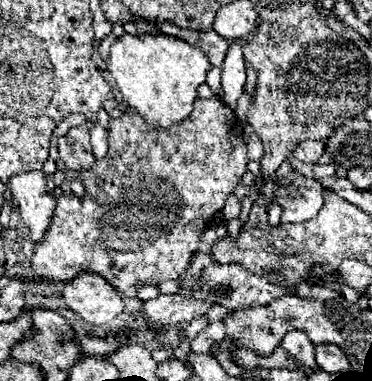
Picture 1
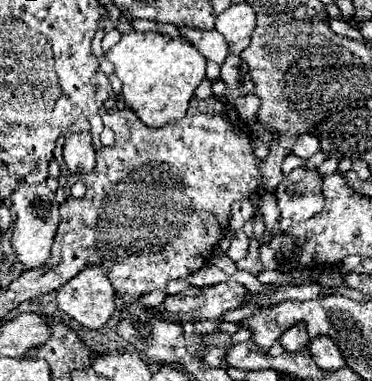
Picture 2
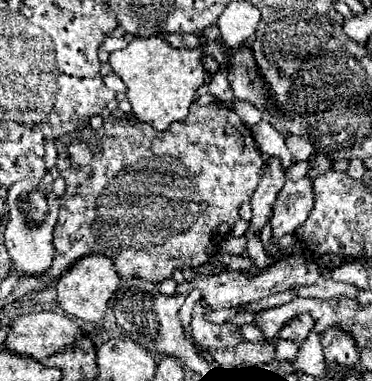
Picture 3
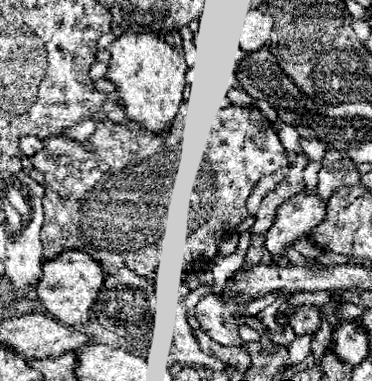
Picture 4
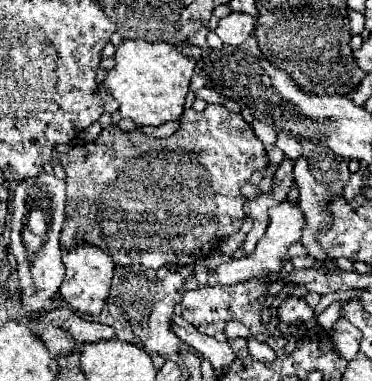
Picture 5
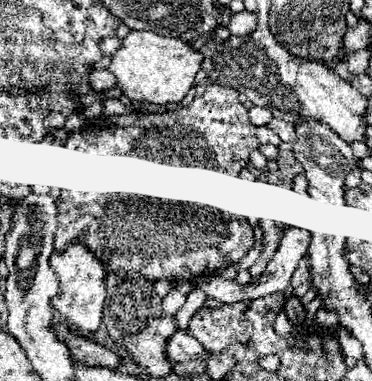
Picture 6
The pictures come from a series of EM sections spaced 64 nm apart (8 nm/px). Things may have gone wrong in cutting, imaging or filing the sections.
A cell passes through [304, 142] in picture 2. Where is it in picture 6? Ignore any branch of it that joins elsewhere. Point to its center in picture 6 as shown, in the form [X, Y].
[284, 130]

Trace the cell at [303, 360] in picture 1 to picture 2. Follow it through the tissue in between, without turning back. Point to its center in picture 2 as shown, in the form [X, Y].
[294, 340]

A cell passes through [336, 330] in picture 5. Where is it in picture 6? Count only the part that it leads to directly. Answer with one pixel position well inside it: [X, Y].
[353, 351]

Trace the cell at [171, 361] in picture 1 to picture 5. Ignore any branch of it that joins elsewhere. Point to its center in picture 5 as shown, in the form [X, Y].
[169, 378]

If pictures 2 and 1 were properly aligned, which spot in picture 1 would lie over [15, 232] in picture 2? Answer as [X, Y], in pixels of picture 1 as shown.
[19, 219]

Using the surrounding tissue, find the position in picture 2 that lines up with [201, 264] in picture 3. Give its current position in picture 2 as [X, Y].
[199, 270]

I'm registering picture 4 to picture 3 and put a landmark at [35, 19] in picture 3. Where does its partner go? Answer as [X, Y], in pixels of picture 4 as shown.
[29, 24]

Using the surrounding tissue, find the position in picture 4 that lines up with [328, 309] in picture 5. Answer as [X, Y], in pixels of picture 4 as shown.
[338, 308]

